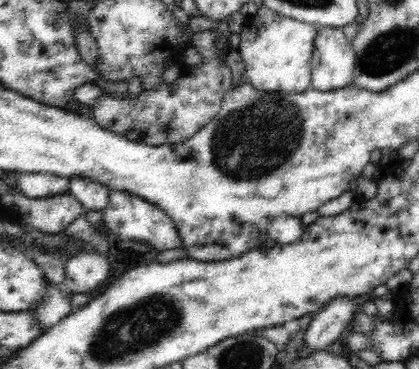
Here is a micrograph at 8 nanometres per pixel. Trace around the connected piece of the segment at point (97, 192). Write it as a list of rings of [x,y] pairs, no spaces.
[[[81,176],[69,177],[68,190],[81,202],[84,210],[103,212],[108,201],[108,188],[99,184],[95,179]]]

